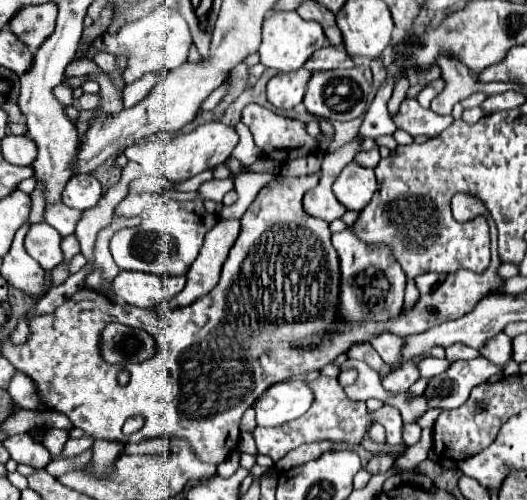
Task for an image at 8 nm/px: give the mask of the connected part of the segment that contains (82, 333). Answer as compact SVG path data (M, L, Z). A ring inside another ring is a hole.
M306 175L306 179L276 179L276 181L272 181L272 183L268 183L268 185L266 185L266 187L262 187L262 189L260 189L260 193L258 193L258 195L256 195L256 199L254 199L254 201L252 201L252 205L250 205L250 207L248 207L248 211L246 211L246 213L244 213L244 217L242 217L242 231L240 231L240 235L238 235L238 239L236 239L236 243L234 243L234 247L232 247L232 249L230 249L230 255L228 255L228 259L226 259L226 263L224 263L224 267L222 267L222 273L220 273L220 281L218 281L218 285L216 285L216 287L214 287L214 289L212 289L212 291L210 291L210 293L208 293L208 295L204 295L204 297L200 297L200 299L198 299L198 301L194 301L194 303L192 303L192 305L188 305L188 307L180 307L180 309L176 309L176 311L172 311L172 313L170 313L170 315L168 315L168 317L160 317L160 315L156 315L156 313L154 313L154 311L150 311L150 309L138 309L138 307L132 307L132 305L126 305L126 303L118 303L118 305L112 305L112 303L110 303L110 299L108 299L108 297L104 297L104 295L100 295L100 293L96 293L96 291L90 291L90 289L80 289L80 291L76 291L76 293L74 293L74 295L72 295L72 297L68 297L68 299L66 299L66 301L64 301L64 303L62 303L62 305L60 305L60 307L58 307L58 309L56 309L56 311L54 311L54 313L52 313L52 315L40 315L40 317L32 317L32 319L30 319L30 341L28 341L28 343L26 343L26 359L28 359L28 377L30 377L30 379L32 379L32 381L34 381L34 385L36 385L36 395L38 395L38 399L40 399L40 403L42 403L42 405L44 405L44 407L48 407L48 409L54 409L54 411L58 411L58 413L64 413L64 415L66 415L66 417L68 417L68 419L70 419L70 421L72 421L72 423L74 423L74 427L78 427L78 429L82 429L82 431L86 431L86 435L90 435L90 437L94 437L94 439L108 439L108 441L120 441L120 443L136 443L136 441L142 441L142 439L150 439L150 437L172 437L172 435L178 435L178 437L186 437L186 441L190 441L190 443L192 443L192 447L194 447L194 451L196 451L196 455L198 455L198 457L200 457L200 459L202 459L202 461L212 461L212 463L222 463L222 461L224 461L224 459L226 459L226 455L230 455L230 451L234 451L234 449L236 449L236 447L238 447L238 443L240 443L240 419L242 419L242 415L244 415L244 411L246 411L246 409L250 409L250 407L252 407L252 405L254 405L254 401L256 401L256 399L258 399L258 397L260 397L260 395L262 395L262 393L264 393L264 391L266 391L266 389L268 389L268 387L270 387L270 385L274 385L274 383L278 383L278 381L282 381L282 379L292 379L292 377L298 377L298 375L302 375L302 373L306 373L306 371L320 371L320 369L322 369L322 367L326 367L326 365L330 365L330 363L332 363L332 361L334 361L334 359L336 359L336 357L338 357L338 355L340 355L340 353L344 353L344 351L346 351L346 349L348 349L348 347L350 347L350 345L354 345L354 343L360 343L360 341L368 341L368 339L372 339L372 337L376 337L376 335L382 335L382 333L394 333L394 335L400 335L400 337L406 337L406 335L414 335L414 333L422 333L422 331L428 331L428 329L432 329L432 327L434 327L434 325L440 325L440 323L444 323L444 321L450 321L450 319L458 319L458 317L462 317L462 315L466 315L466 313L470 313L470 311L472 311L472 309L474 309L474 305L476 305L476 303L478 303L478 301L480 301L480 299L482 299L482 297L486 297L486 295L490 295L490 293L494 293L494 291L496 291L496 289L498 289L498 287L500 287L500 285L502 285L502 281L500 281L500 279L498 279L498 277L496 277L496 271L498 271L498 267L500 267L500 259L498 259L498 230L497 230L497 229L496 229L496 227L494 227L494 221L492 221L492 217L490 217L490 213L488 213L488 211L486 211L486 207L484 207L484 205L482 205L482 201L478 201L478 199L474 199L474 197L470 197L470 195L454 195L454 199L452 199L452 215L454 215L454 219L456 219L456 221L460 221L460 223L466 223L466 221L472 221L472 219L476 219L476 217L484 217L484 219L486 219L486 221L488 221L488 225L490 225L490 241L491 241L491 243L490 243L490 253L492 253L492 255L490 255L490 265L488 265L488 269L486 269L486 271L484 271L484 273L474 273L474 271L470 271L470 269L458 269L458 271L454 271L454 273L450 273L450 275L446 275L446 281L442 281L442 285L438 285L438 287L436 287L436 289L434 289L434 291L432 291L432 293L428 293L428 295L420 295L420 299L418 299L418 301L416 301L416 303L414 303L414 307L412 307L412 309L410 309L410 311L404 311L404 309L402 309L402 311L400 311L400 313L398 313L398 315L396 315L396 317L392 317L392 319L388 319L388 321L368 321L368 323L358 323L358 325L350 325L350 323L346 323L346 321L342 321L342 319L340 319L340 315L338 315L338 295L340 295L340 265L338 265L338 263L340 263L340 261L338 261L338 253L336 253L336 249L334 249L334 247L332 247L332 243L330 243L330 229L328 229L328 223L326 223L326 221L322 221L322 219L316 219L316 217L310 217L310 215L308 215L308 213L306 213L306 211L304 211L304 209L302 209L302 197L304 197L304 193L306 193L306 191L310 191L310 189L312 189L312 187L314 187L314 185L316 185L316 183L318 183L318 175ZM108 323L122 323L122 325L128 325L128 327L136 327L136 329L142 329L142 331L146 331L146 333L148 333L148 335L154 335L154 339L156 339L156 353L154 353L154 355L152 355L152 357L150 357L150 359L148 359L148 361L142 361L142 363L128 363L128 365L124 365L124 369L128 369L128 371L130 371L130 383L128 383L128 385L126 385L126 387L120 387L120 385L118 385L118 383L116 383L116 375L118 375L118 371L120 371L120 369L122 369L122 367L118 367L118 365L110 365L110 363L106 363L106 361L104 361L104 359L102 359L102 355L100 355L100 335L102 335L102 329L104 329L104 327L106 327L106 325L108 325ZM326 333L332 333L332 335L336 335L336 337L328 337L328 339L322 339L322 343L316 343L316 345L312 345L312 347L302 347L302 345L300 345L300 339L304 339L304 337L308 337L308 335L326 335ZM190 379L196 379L196 397L190 397L190 393L192 393L192 391L194 391L194 381L190 381ZM134 415L142 415L142 417L144 417L144 419L146 419L146 423L144 423L144 427L142 427L142 429L140 429L140 431L136 431L136 433L132 433L132 435L124 435L124 433L122 433L122 425L124 425L124 421L126 421L126 419L128 419L128 417L134 417Z

